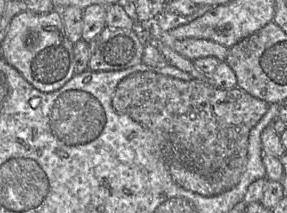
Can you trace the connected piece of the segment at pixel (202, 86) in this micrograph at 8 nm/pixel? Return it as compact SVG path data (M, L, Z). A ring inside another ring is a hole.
M151 71L136 72L121 80L112 98L112 107L118 113L130 116L148 130L154 139L156 151L167 166L172 162L180 162L207 180L220 183L223 192L233 188L246 169L249 133L266 113L268 106L264 100L237 86L231 89L218 88L210 82L210 77L209 82L193 78L183 81Z

